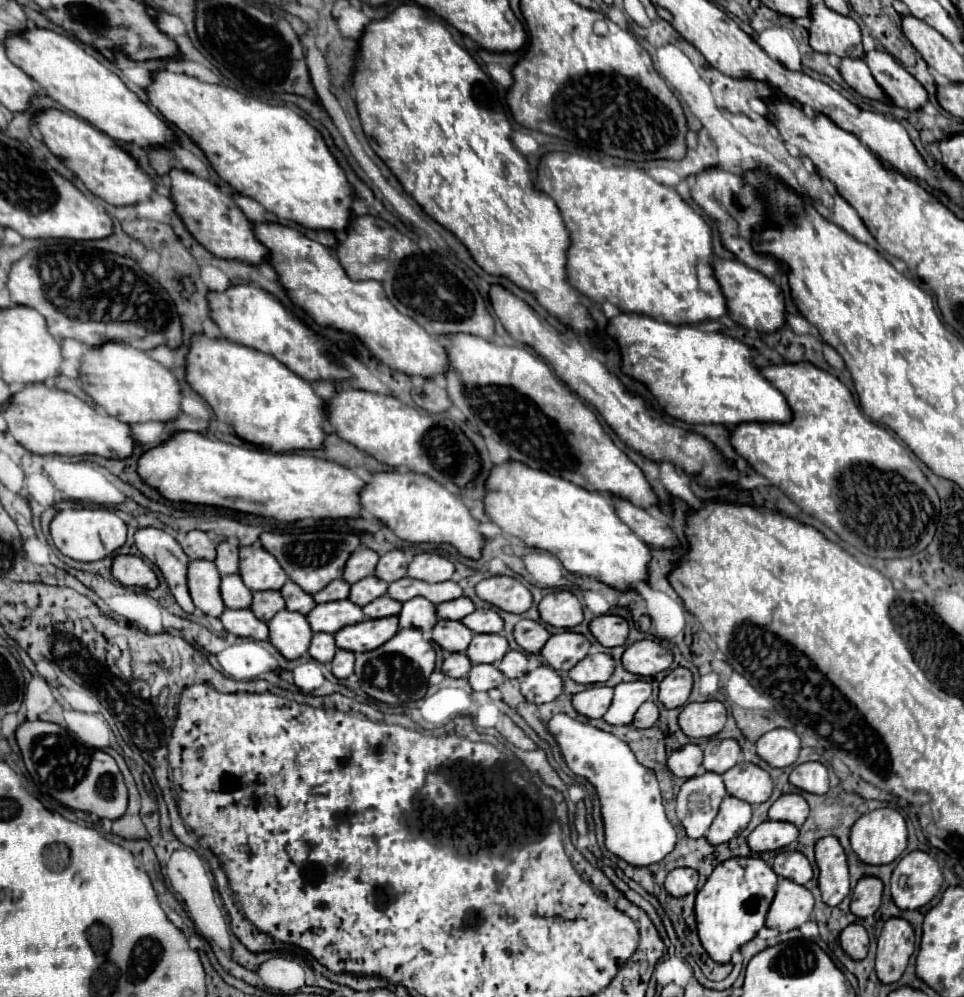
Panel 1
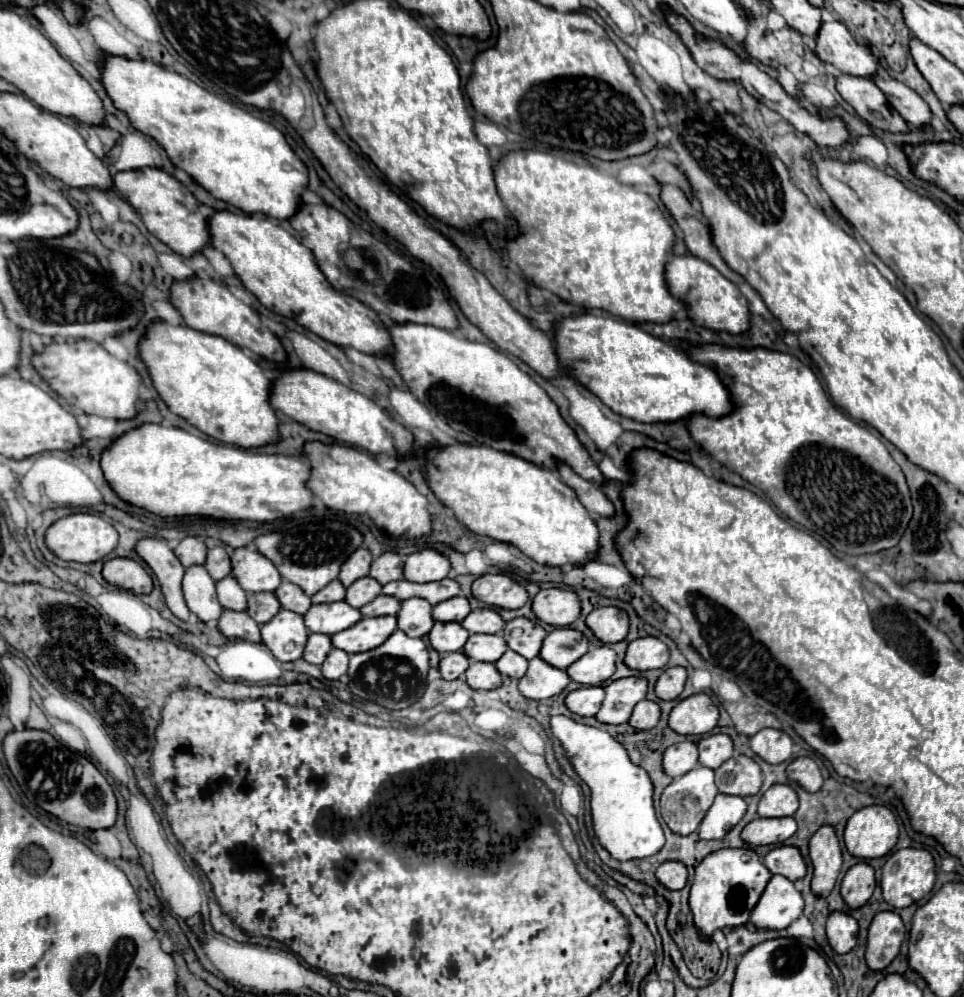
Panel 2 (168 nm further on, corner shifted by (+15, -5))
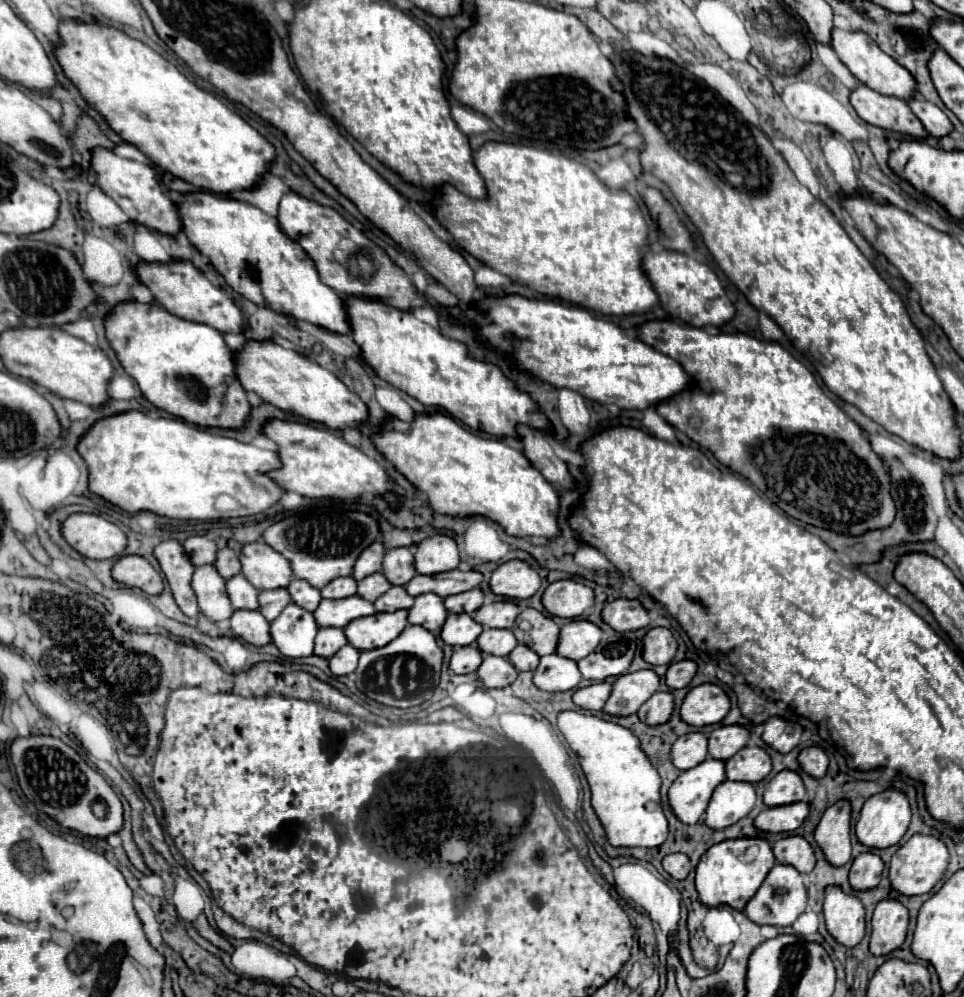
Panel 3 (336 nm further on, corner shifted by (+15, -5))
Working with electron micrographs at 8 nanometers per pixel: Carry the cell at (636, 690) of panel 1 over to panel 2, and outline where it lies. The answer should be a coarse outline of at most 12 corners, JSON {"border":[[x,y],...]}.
{"border":[[634,676],[604,686],[606,698],[596,720],[628,722],[644,700],[648,682]]}

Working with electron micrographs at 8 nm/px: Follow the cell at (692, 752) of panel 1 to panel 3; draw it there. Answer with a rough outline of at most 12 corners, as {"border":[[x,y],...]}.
{"border":[[702,732],[680,736],[672,746],[672,762],[688,770],[708,756]]}

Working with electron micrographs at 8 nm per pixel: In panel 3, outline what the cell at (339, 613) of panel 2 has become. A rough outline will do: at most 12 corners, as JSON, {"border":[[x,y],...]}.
{"border":[[348,596],[322,600],[314,616],[322,628],[346,628],[376,614],[374,604]]}

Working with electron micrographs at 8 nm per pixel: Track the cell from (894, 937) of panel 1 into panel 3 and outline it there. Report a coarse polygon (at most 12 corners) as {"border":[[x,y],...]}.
{"border":[[898,900],[878,902],[870,952],[890,954],[908,932],[908,910]]}

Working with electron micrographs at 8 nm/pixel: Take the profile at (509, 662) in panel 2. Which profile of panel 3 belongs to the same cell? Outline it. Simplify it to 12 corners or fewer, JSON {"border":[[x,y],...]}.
{"border":[[518,644],[510,652],[510,662],[516,670],[534,670],[540,656]]}

